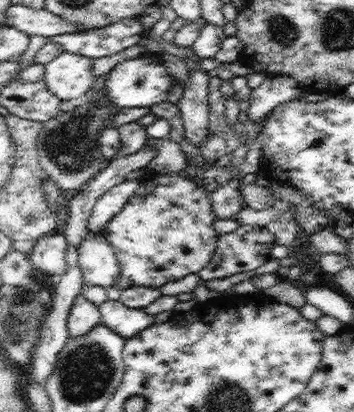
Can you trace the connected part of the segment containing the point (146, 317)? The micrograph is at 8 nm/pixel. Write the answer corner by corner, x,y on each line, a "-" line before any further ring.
104,300
102,304
98,304
98,312
100,324
108,326
112,332
124,336
126,340
152,326
150,314
138,308
128,308
118,300

